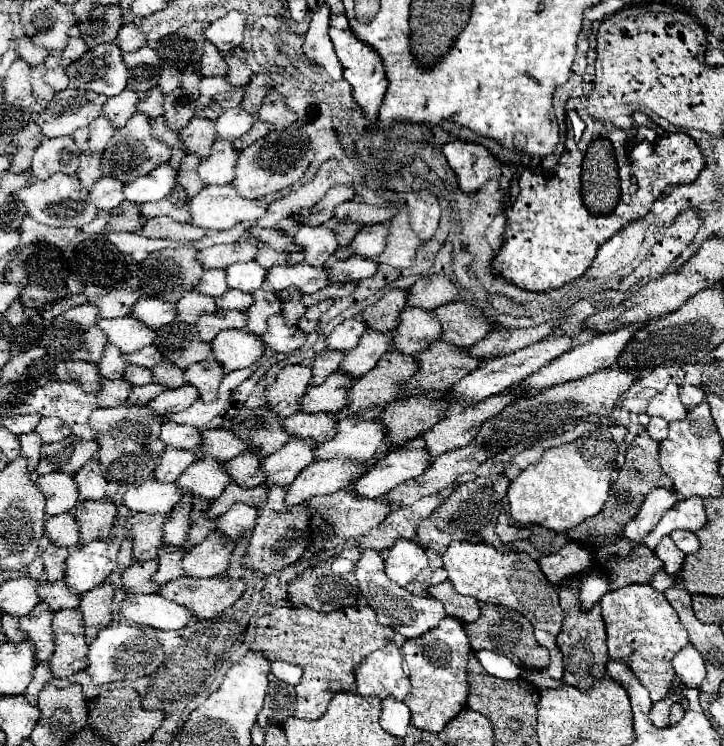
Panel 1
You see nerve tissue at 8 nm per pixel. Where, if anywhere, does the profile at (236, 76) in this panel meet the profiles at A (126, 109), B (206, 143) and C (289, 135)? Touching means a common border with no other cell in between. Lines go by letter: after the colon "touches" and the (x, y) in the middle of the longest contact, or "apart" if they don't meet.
A: apart
B: apart
C: apart

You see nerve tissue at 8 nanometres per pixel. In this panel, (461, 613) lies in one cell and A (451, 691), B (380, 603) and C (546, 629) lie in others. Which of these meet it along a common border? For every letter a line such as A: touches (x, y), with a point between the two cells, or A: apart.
A: touches (456, 618)
B: touches (440, 602)
C: touches (462, 594)

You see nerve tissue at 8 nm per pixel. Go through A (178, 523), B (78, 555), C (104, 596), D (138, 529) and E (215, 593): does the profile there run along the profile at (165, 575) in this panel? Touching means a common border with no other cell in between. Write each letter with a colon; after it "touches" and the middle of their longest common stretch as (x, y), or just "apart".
A: touches (173, 544)
B: apart
C: apart
D: touches (158, 551)
E: touches (174, 579)

